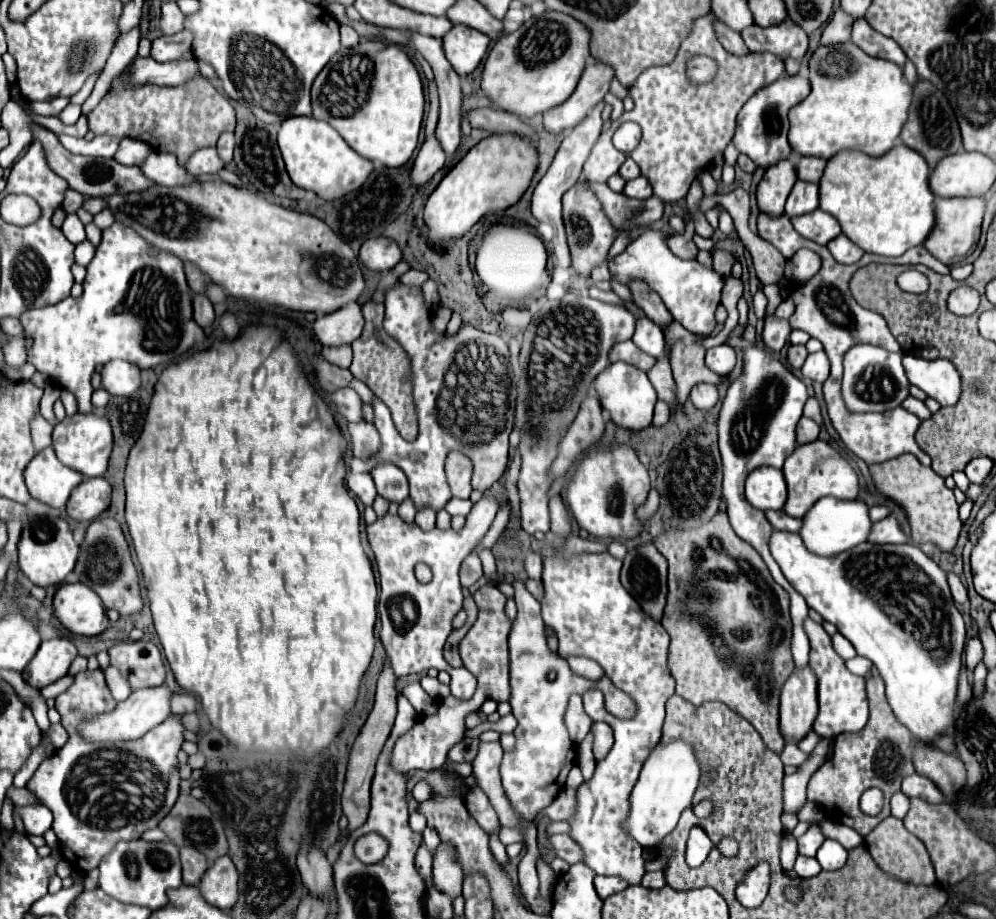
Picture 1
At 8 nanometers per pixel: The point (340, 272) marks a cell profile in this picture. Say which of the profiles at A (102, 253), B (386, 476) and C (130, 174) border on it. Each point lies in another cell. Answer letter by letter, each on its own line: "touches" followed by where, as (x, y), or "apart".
A: touches (148, 241)
B: apart
C: touches (132, 193)

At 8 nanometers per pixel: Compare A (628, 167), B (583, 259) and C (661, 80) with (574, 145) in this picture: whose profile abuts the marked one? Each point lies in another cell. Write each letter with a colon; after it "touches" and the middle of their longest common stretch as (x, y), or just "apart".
A: apart
B: touches (571, 186)
C: touches (591, 150)

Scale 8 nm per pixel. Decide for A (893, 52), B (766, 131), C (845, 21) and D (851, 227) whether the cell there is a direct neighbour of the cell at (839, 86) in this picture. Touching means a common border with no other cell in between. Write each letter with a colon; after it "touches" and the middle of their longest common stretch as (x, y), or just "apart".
A: touches (873, 56)
B: touches (788, 119)
C: touches (835, 44)
D: touches (862, 152)

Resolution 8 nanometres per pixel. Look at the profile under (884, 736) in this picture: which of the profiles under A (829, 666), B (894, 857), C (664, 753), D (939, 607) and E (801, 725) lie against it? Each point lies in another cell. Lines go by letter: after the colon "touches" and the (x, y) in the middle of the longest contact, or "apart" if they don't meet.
A: touches (868, 715)
B: touches (877, 826)
C: apart
D: touches (891, 708)
E: apart

